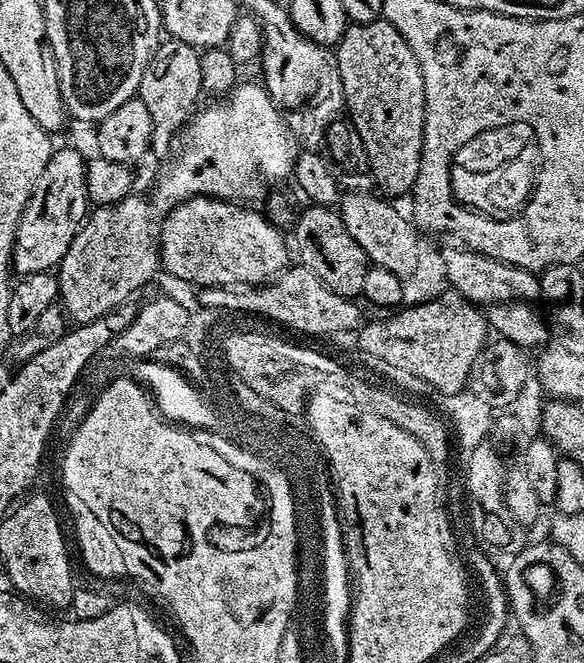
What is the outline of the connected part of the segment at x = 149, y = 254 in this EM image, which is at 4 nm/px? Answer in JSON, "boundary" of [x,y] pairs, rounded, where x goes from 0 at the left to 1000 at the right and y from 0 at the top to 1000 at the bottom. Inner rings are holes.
{"boundary":[[[224,293],[197,312],[166,312],[164,321],[130,351],[127,365],[116,374],[110,397],[99,406],[103,445],[115,475],[132,490],[154,489],[183,475],[188,459],[199,465],[229,443],[240,443],[247,433],[277,410],[277,374],[271,367],[271,332],[260,327],[264,314],[236,293]]]}

